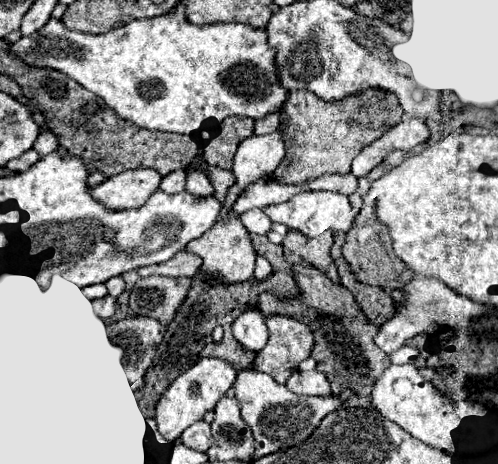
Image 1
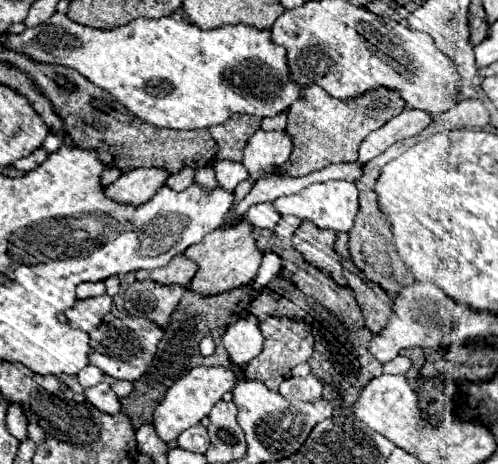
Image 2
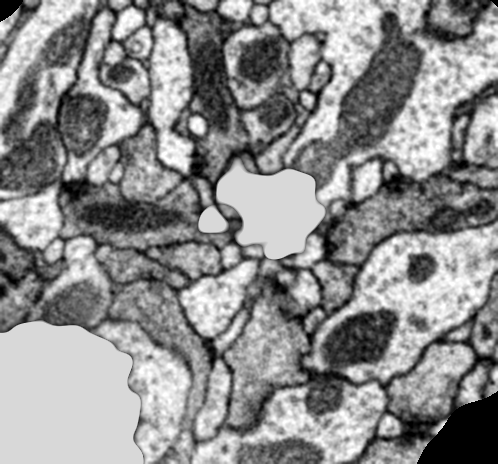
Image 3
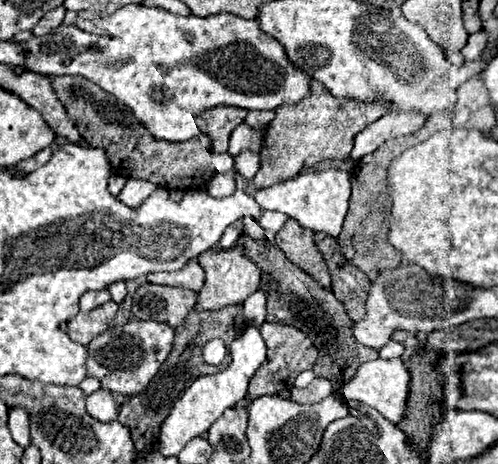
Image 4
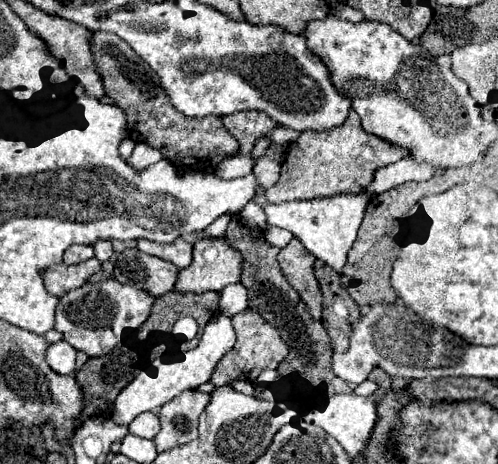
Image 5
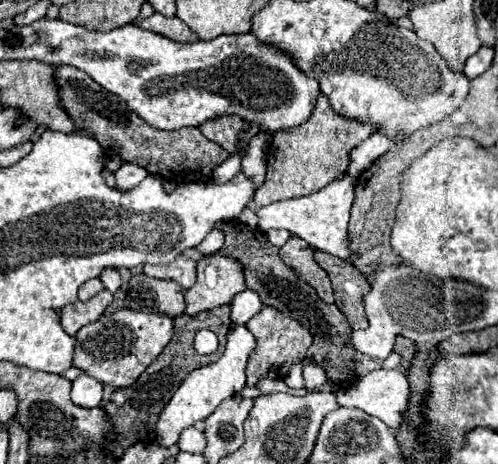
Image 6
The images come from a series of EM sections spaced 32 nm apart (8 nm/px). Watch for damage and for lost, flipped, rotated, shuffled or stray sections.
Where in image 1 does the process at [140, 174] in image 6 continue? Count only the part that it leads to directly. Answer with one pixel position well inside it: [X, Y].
[130, 190]

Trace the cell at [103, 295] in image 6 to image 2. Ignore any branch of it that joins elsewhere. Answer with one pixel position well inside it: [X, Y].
[86, 315]

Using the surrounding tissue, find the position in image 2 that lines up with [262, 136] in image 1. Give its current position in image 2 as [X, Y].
[271, 131]

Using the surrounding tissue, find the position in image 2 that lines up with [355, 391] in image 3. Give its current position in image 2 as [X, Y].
[292, 46]

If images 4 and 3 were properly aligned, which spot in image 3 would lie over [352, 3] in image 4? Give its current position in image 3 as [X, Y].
[331, 463]

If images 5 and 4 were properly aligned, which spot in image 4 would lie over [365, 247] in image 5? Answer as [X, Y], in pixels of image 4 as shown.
[360, 213]

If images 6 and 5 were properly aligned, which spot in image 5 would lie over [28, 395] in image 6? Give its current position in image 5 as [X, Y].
[5, 348]

